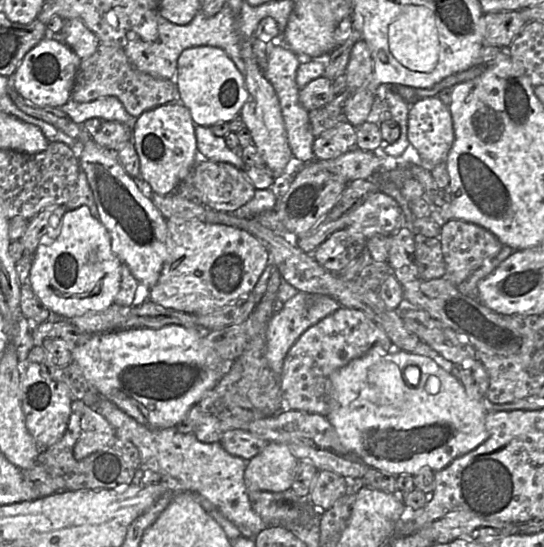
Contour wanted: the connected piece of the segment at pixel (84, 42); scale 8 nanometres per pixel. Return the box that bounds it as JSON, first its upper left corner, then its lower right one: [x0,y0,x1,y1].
[59,19,100,60]

